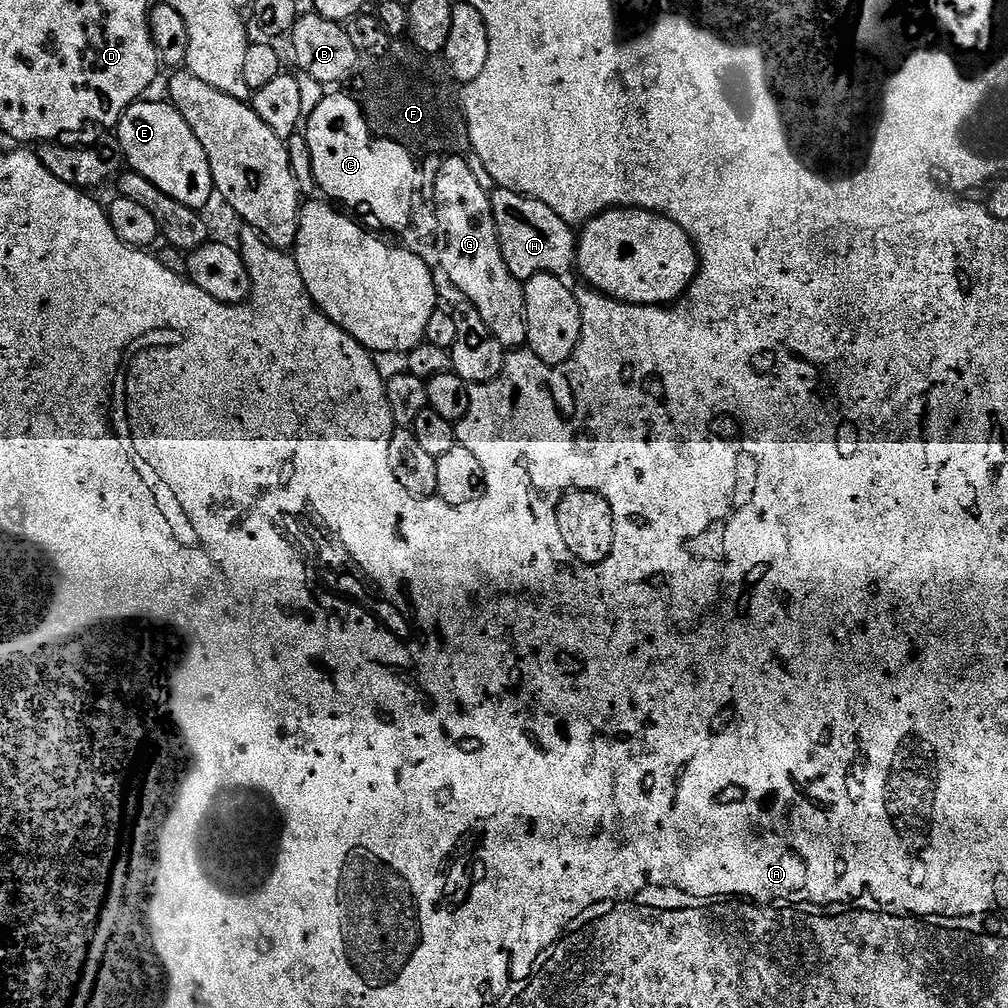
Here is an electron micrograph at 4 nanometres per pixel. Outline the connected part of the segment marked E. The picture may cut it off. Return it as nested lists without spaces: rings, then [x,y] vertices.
[[[148,99],[131,104],[114,129],[114,135],[120,139],[118,148],[124,154],[127,167],[154,182],[154,186],[158,186],[162,194],[170,194],[174,202],[204,210],[212,196],[214,200],[214,185],[202,142],[194,138],[194,130],[186,126],[186,118],[182,118],[180,111],[173,108],[171,103],[159,104],[156,100]]]

